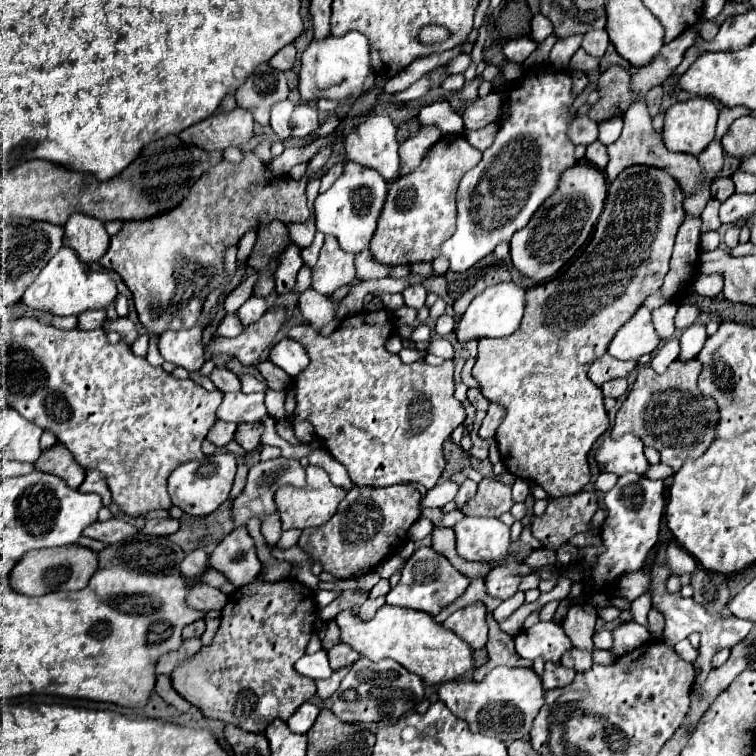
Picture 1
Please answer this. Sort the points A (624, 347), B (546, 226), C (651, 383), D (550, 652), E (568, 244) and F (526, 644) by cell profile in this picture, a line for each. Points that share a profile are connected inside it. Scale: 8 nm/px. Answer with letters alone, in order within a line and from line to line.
A
B E
C
D F

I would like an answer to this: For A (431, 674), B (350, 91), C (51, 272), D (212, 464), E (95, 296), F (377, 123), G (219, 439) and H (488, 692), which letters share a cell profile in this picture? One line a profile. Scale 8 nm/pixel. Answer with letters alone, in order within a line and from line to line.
A
B
C E
D
F
G
H

